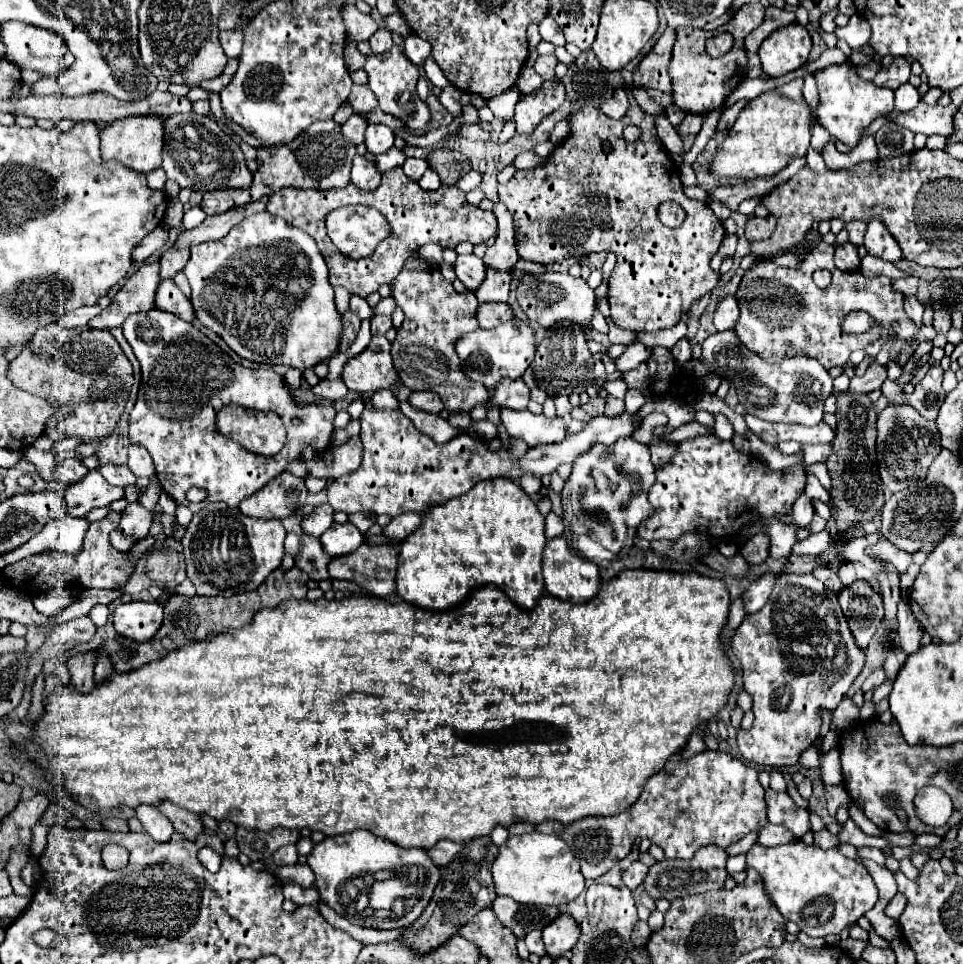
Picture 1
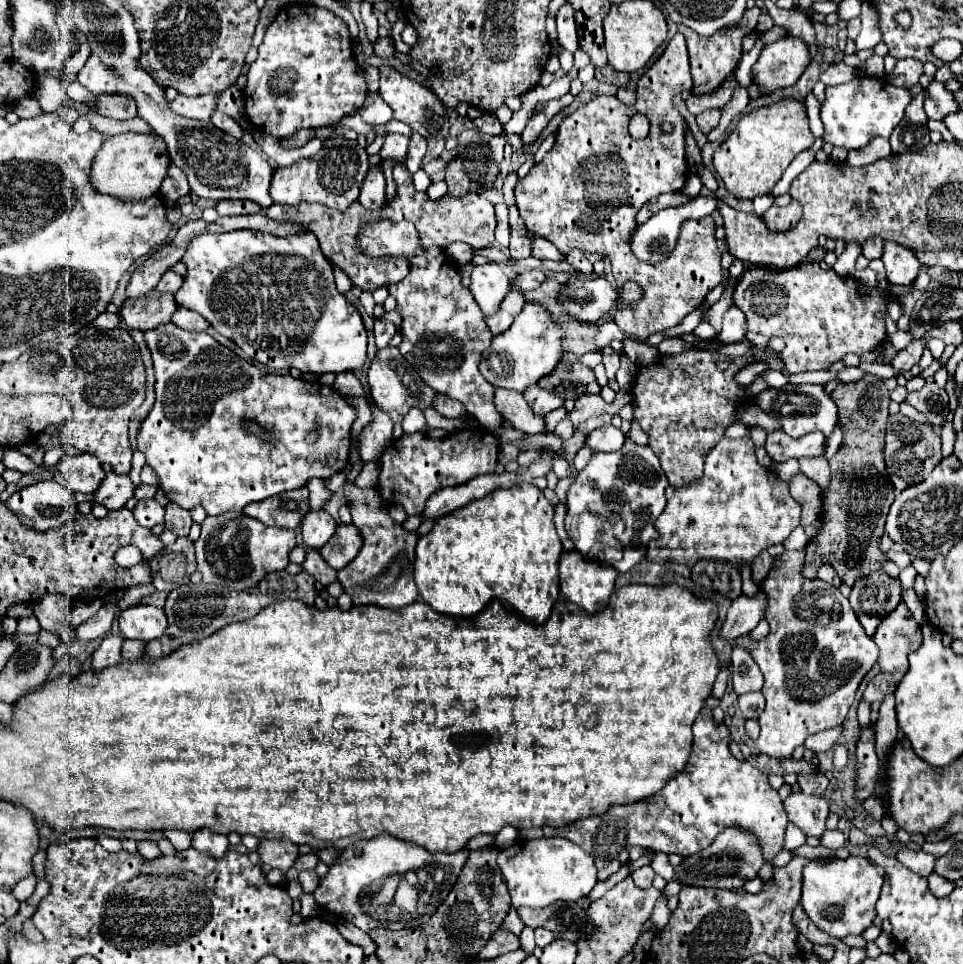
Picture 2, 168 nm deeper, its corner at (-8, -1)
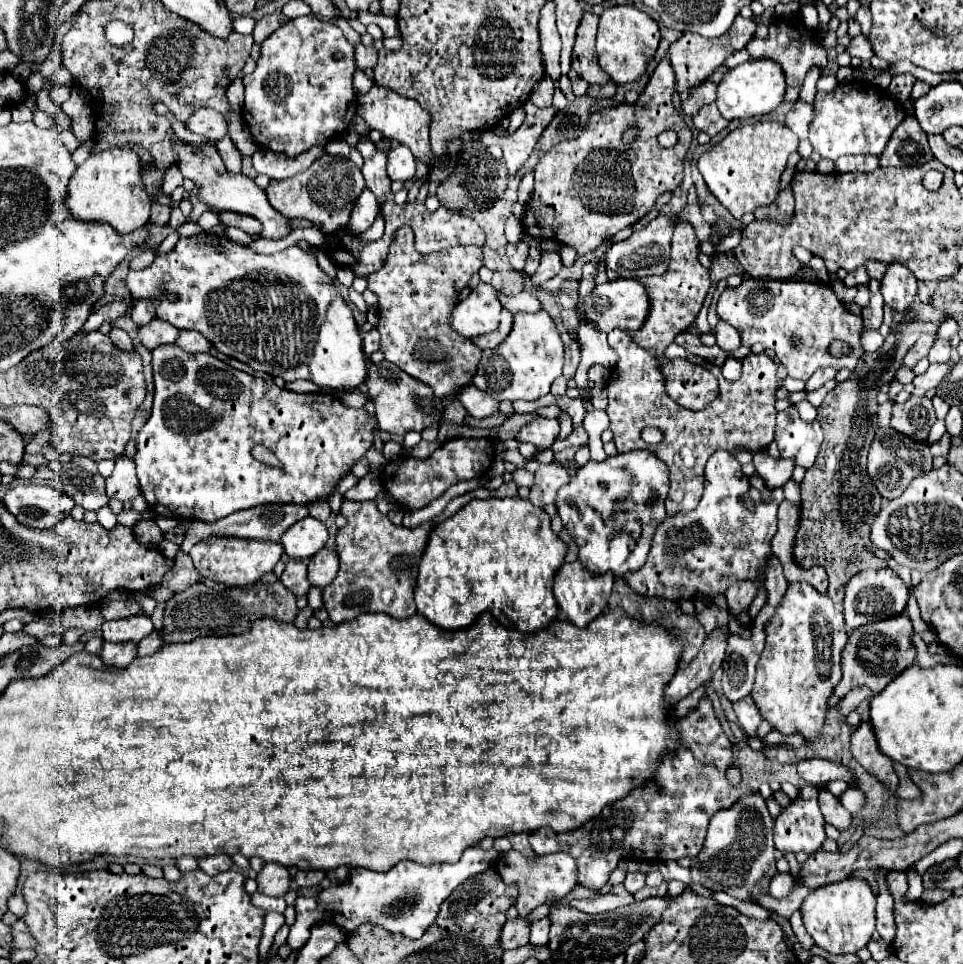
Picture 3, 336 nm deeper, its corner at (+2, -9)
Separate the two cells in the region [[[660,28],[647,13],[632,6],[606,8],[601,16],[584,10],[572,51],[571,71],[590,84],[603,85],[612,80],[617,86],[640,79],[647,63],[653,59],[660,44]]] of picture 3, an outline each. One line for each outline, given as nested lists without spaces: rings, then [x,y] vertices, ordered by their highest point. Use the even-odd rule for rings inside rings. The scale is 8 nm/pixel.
[[[616,5],[606,8],[599,16],[598,33],[596,37],[596,56],[601,69],[617,86],[633,83],[640,79],[647,63],[653,59],[660,44],[660,28],[647,13],[632,6]]]
[[[584,10],[576,33],[576,40],[572,51],[571,71],[576,76],[590,84],[606,84],[611,80],[607,73],[600,68],[596,56],[596,37],[598,33],[599,16]]]

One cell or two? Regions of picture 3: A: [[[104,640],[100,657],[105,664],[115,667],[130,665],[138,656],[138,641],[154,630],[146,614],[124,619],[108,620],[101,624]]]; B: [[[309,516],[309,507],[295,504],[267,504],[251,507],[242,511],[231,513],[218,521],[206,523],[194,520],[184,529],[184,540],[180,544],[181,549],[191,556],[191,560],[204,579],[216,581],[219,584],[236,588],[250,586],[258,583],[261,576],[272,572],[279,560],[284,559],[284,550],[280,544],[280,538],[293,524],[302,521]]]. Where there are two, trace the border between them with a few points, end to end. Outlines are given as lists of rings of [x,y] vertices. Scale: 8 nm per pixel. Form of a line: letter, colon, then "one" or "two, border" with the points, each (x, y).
A: two, border (104, 642), (122, 642), (127, 640), (137, 642)
B: two, border (279, 542), (212, 535), (206, 540), (197, 542), (189, 551)

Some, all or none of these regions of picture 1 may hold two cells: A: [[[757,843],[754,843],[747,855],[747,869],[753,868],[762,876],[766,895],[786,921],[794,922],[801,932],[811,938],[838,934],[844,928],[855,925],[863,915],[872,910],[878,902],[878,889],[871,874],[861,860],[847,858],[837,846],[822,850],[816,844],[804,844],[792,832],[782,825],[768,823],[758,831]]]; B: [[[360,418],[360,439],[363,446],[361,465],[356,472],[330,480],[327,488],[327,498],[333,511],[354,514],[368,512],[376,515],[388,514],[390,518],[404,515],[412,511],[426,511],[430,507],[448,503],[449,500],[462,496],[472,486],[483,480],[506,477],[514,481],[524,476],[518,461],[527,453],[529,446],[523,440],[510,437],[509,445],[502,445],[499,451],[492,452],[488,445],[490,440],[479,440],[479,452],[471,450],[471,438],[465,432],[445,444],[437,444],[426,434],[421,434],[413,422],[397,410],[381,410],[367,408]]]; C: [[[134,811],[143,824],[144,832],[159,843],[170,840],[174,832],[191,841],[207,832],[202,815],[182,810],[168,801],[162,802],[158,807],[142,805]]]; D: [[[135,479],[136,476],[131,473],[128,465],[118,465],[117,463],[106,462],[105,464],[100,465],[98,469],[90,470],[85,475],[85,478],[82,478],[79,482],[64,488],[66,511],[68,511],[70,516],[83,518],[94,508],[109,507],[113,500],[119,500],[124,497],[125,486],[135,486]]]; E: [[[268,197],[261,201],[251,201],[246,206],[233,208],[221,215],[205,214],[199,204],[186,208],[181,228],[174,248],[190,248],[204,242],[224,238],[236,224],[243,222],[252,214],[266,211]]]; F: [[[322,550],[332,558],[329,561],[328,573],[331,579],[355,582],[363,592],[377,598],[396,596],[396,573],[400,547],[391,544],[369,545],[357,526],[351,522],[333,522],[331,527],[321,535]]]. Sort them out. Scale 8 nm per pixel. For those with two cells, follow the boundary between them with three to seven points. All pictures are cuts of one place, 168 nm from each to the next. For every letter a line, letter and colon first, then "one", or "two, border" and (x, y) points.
A: two, border (797, 839), (774, 846), (755, 843)
B: one
C: two, border (158, 807), (169, 820), (174, 831)
D: two, border (98, 469), (110, 483), (123, 488)
E: two, border (207, 215), (195, 227), (183, 228)
F: two, border (365, 538), (349, 553), (332, 558)

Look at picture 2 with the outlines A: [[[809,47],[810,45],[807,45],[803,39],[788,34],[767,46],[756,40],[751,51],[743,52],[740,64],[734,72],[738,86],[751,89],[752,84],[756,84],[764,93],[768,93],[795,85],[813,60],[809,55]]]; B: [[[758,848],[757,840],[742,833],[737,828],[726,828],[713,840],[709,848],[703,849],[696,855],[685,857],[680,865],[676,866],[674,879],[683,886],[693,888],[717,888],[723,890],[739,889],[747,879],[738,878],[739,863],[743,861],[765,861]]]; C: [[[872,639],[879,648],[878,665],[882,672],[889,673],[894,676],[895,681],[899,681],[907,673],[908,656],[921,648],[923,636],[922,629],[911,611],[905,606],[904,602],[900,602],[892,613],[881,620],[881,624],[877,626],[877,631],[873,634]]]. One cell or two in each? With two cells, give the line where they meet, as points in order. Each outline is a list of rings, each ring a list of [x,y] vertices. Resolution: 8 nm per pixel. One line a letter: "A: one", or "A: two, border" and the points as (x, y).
A: two, border (764, 46), (752, 66), (752, 81), (754, 83)
B: one
C: one

